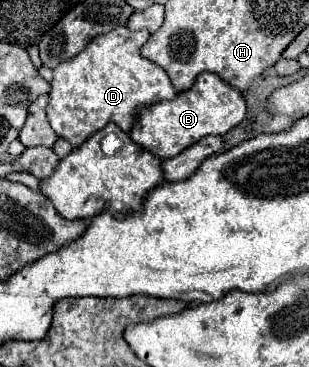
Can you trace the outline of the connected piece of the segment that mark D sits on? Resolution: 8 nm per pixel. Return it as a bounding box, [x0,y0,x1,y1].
[47,27,179,147]

